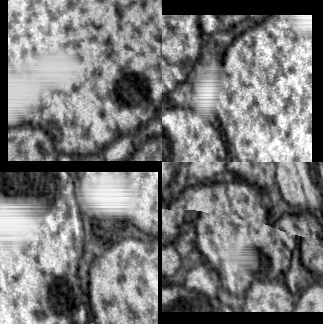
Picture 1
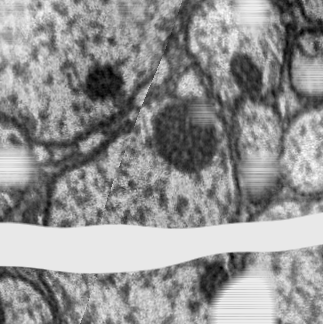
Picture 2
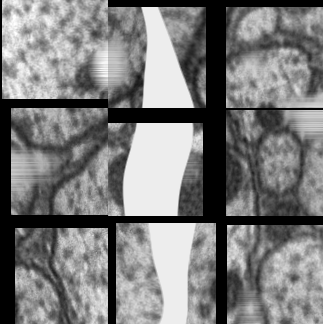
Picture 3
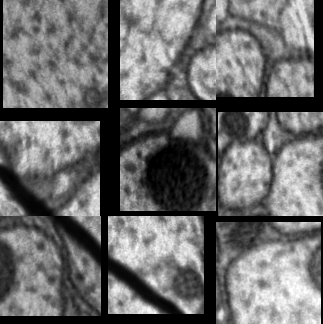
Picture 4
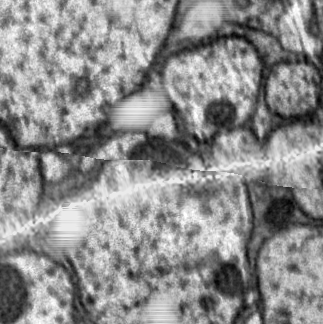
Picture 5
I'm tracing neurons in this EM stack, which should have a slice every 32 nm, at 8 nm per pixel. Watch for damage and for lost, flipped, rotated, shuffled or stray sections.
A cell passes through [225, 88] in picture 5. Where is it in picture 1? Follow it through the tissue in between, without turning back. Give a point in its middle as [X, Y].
[248, 235]

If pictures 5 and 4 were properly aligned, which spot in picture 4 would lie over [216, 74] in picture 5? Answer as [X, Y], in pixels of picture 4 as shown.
[220, 67]

